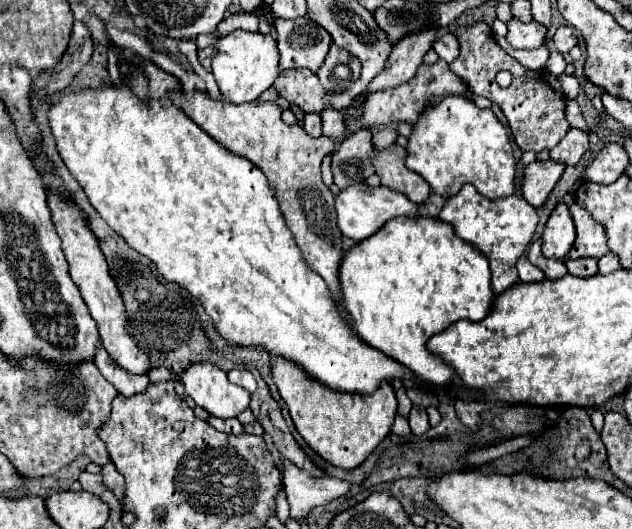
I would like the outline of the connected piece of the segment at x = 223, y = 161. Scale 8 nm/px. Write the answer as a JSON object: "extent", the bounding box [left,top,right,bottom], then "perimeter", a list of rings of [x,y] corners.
{"extent":[48,59,426,393],"perimeter":[[[136,59],[136,63],[142,63],[142,69],[146,71],[146,75],[148,75],[148,81],[150,81],[150,103],[144,103],[142,99],[138,99],[132,91],[130,91],[130,87],[126,85],[126,83],[122,83],[120,87],[110,87],[110,89],[100,89],[100,91],[80,91],[80,93],[72,93],[72,95],[64,95],[62,99],[60,99],[60,103],[56,105],[56,107],[52,107],[50,109],[50,113],[48,113],[48,119],[50,119],[50,127],[52,127],[52,133],[54,133],[54,137],[56,137],[56,147],[58,147],[58,153],[60,153],[60,157],[62,157],[62,161],[66,163],[66,167],[68,167],[68,171],[76,177],[76,181],[82,185],[82,189],[84,189],[84,193],[88,195],[88,199],[90,199],[90,203],[92,203],[92,207],[100,213],[100,217],[120,235],[120,237],[124,237],[124,241],[132,247],[132,249],[136,249],[140,255],[144,255],[144,257],[148,257],[156,267],[158,267],[158,273],[166,279],[166,281],[170,281],[170,283],[176,283],[176,285],[180,285],[182,289],[186,289],[192,297],[196,297],[200,303],[202,303],[202,307],[204,307],[204,311],[212,317],[212,321],[214,321],[214,329],[220,333],[220,337],[224,337],[228,343],[232,343],[232,345],[236,345],[236,347],[258,347],[258,349],[266,349],[272,357],[282,357],[282,359],[288,359],[288,361],[292,361],[292,363],[296,363],[296,365],[300,365],[312,379],[316,379],[316,381],[320,381],[322,385],[326,385],[326,387],[330,387],[330,389],[334,389],[334,391],[338,391],[338,393],[374,393],[378,387],[380,387],[380,383],[382,381],[388,381],[388,383],[392,383],[394,379],[398,379],[398,381],[410,381],[410,383],[414,383],[414,385],[424,385],[426,381],[422,381],[420,377],[416,377],[412,371],[406,371],[406,367],[402,367],[398,361],[394,361],[394,359],[390,359],[386,353],[382,353],[382,351],[374,351],[368,343],[364,343],[358,335],[356,335],[356,331],[352,329],[352,325],[348,325],[346,321],[344,321],[344,317],[342,317],[342,313],[340,313],[340,309],[338,309],[338,303],[334,301],[334,297],[332,297],[332,293],[330,293],[330,289],[326,287],[326,281],[322,281],[322,277],[318,277],[318,273],[314,273],[308,265],[306,265],[306,261],[304,261],[304,257],[302,257],[302,253],[300,253],[300,249],[298,249],[298,245],[296,245],[296,241],[294,241],[294,237],[292,237],[292,233],[290,233],[290,229],[286,227],[286,223],[284,223],[284,217],[282,217],[282,213],[280,213],[280,209],[278,209],[278,201],[276,201],[276,197],[274,197],[274,191],[268,187],[268,181],[266,181],[266,177],[262,175],[262,171],[252,163],[252,161],[246,161],[244,157],[234,157],[234,153],[230,153],[228,149],[222,149],[222,147],[218,147],[216,145],[216,141],[202,129],[202,127],[198,127],[182,109],[178,109],[172,101],[170,101],[170,95],[168,95],[168,91],[170,89],[178,89],[180,87],[180,83],[178,83],[178,79],[174,77],[174,75],[168,75],[168,73],[164,73],[162,69],[158,69],[154,63],[150,63],[150,61],[144,61],[144,59]]]}

